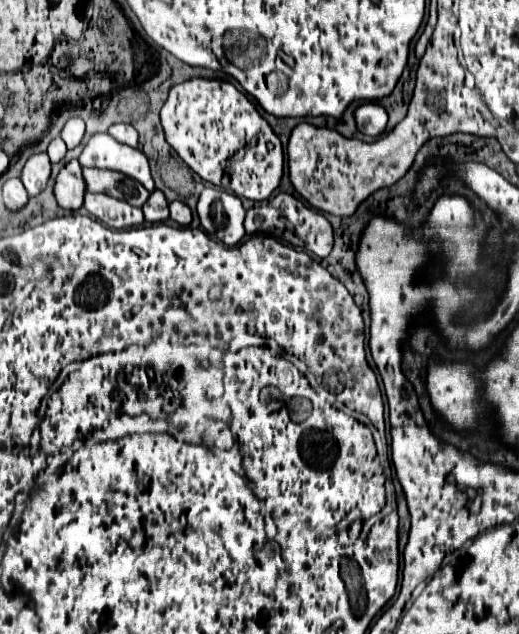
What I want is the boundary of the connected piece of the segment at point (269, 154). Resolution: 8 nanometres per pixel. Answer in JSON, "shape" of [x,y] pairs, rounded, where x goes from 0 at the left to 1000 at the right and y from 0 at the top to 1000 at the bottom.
{"shape":[[[372,123],[329,139],[322,161],[310,170],[310,196],[322,224],[337,233],[349,252],[383,274],[395,287],[445,300],[461,312],[487,319],[514,319],[545,278],[545,233],[538,215],[522,205],[518,192],[495,177],[495,167],[461,145],[445,129]]]}

